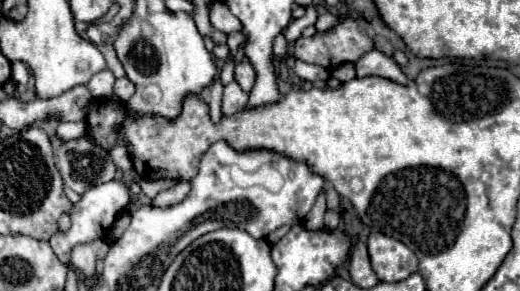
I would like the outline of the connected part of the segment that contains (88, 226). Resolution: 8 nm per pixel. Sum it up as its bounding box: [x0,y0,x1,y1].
[51,179,131,263]

